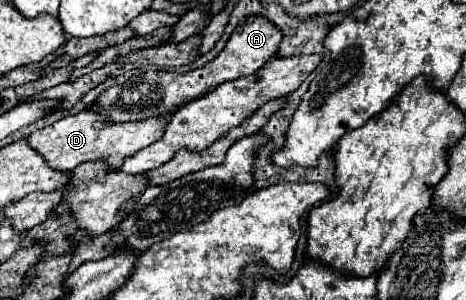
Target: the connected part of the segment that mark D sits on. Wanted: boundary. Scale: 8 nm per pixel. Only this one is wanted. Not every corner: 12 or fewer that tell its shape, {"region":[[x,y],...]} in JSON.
{"region":[[94,109],[26,137],[52,169],[124,157],[162,137],[168,117],[120,123]]}

